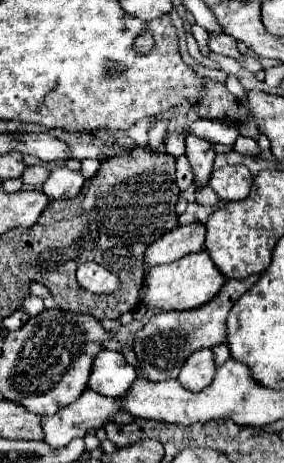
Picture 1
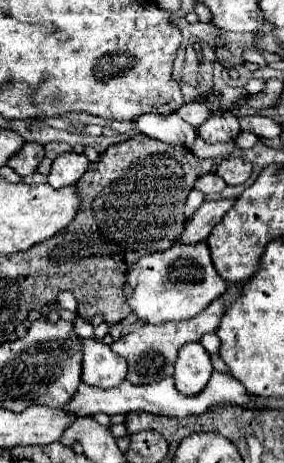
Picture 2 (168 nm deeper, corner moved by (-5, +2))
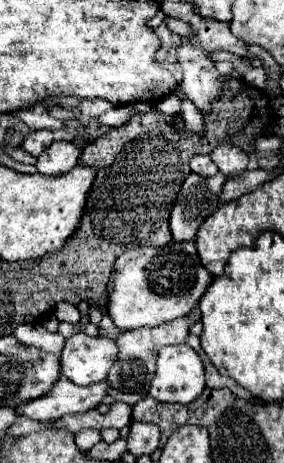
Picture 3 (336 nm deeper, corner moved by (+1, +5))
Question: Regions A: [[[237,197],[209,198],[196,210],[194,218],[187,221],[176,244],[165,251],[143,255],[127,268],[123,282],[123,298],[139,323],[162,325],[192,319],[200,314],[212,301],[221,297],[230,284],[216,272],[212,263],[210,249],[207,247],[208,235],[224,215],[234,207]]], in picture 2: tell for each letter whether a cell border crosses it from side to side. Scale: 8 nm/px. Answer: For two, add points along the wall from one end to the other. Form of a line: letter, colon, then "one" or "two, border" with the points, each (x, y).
A: two, border (177, 242), (187, 243), (202, 240), (204, 242)

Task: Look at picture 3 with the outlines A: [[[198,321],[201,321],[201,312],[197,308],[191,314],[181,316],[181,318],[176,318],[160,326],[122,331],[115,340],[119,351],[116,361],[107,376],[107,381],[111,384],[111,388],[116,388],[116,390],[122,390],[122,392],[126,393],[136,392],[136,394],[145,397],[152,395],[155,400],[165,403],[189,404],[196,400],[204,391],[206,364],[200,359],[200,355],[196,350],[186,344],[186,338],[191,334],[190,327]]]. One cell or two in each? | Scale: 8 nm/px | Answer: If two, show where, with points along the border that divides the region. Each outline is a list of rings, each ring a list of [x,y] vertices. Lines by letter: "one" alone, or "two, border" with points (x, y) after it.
A: two, border (185, 343), (165, 345), (157, 353), (155, 371), (148, 385), (148, 394)

